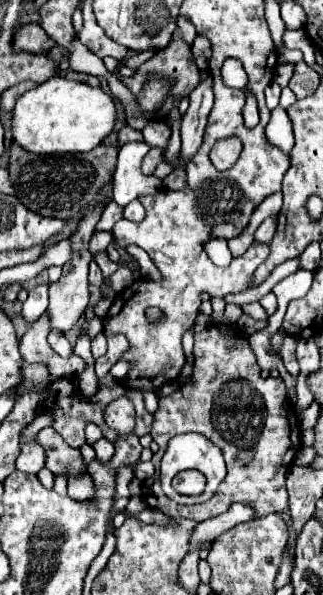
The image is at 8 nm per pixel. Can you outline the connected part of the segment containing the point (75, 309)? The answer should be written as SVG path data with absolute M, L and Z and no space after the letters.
M97 205L93 211L89 211L83 221L79 223L79 229L71 235L71 241L73 241L73 249L77 251L75 257L63 265L63 275L59 281L53 281L49 283L49 307L47 307L47 317L49 317L49 325L51 329L55 331L61 331L61 333L67 333L83 315L87 303L89 303L89 281L87 281L87 275L89 275L89 261L93 259L93 255L87 251L87 243L95 231L95 225L101 217L101 205Z

